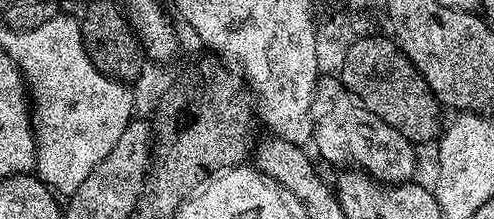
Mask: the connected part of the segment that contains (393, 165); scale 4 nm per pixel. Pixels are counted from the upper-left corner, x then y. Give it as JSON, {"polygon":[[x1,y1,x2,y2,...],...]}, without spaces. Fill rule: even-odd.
{"polygon":[[319,78,312,105,310,106,310,116,314,126,313,146,318,146,318,151,330,163,339,163,342,169,357,169,371,175,379,183,389,183,397,185,400,183,409,183,415,178,414,175,414,151,415,144,411,143,396,129,392,129,383,119,376,117,367,109,348,88,343,85,341,78,326,79]]}

